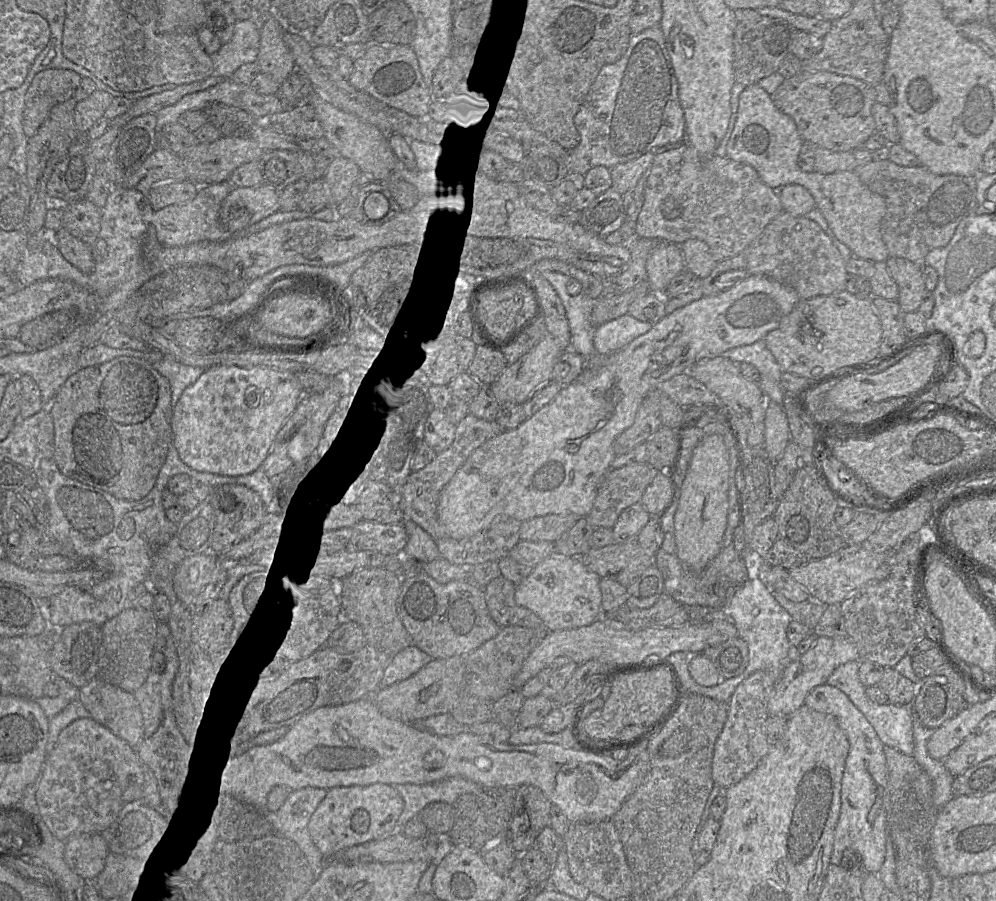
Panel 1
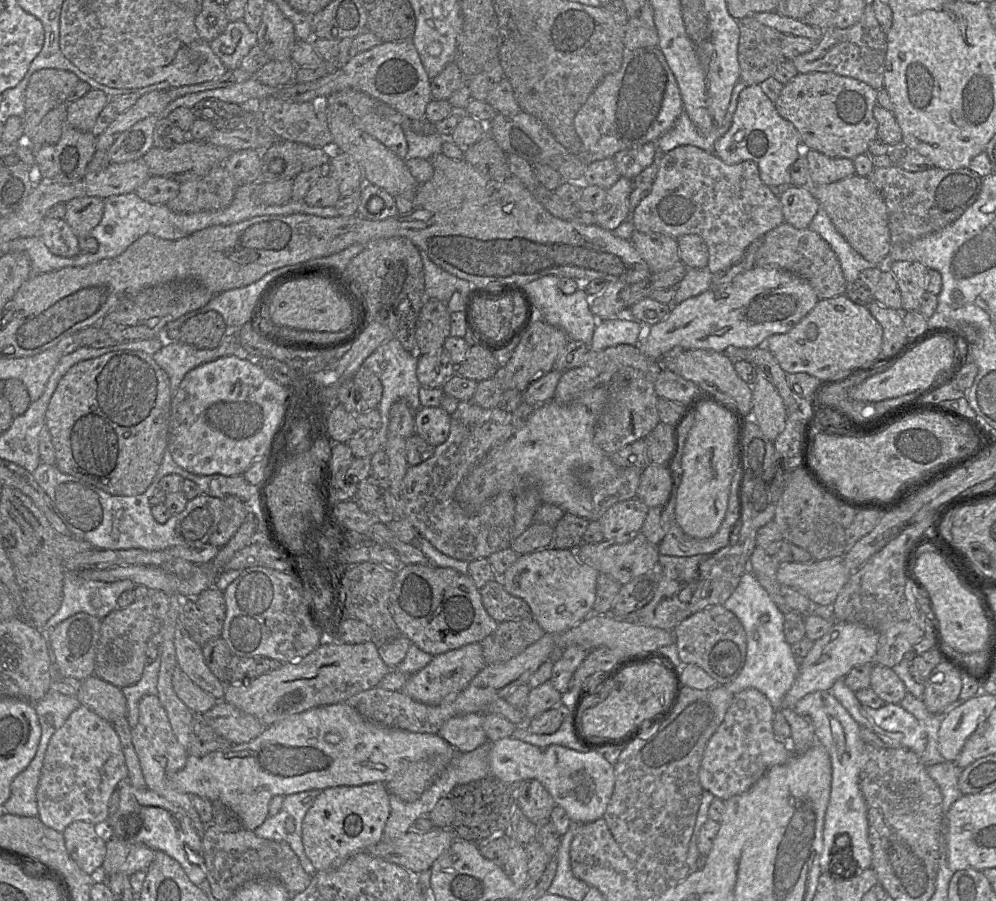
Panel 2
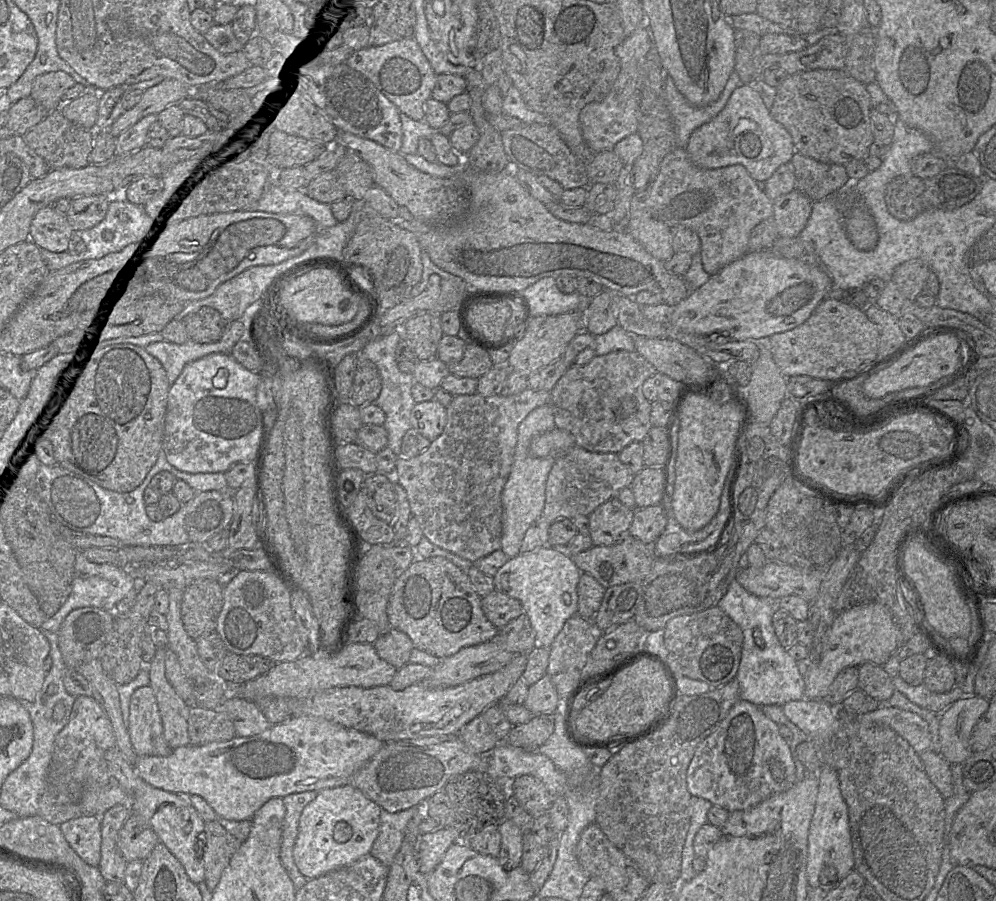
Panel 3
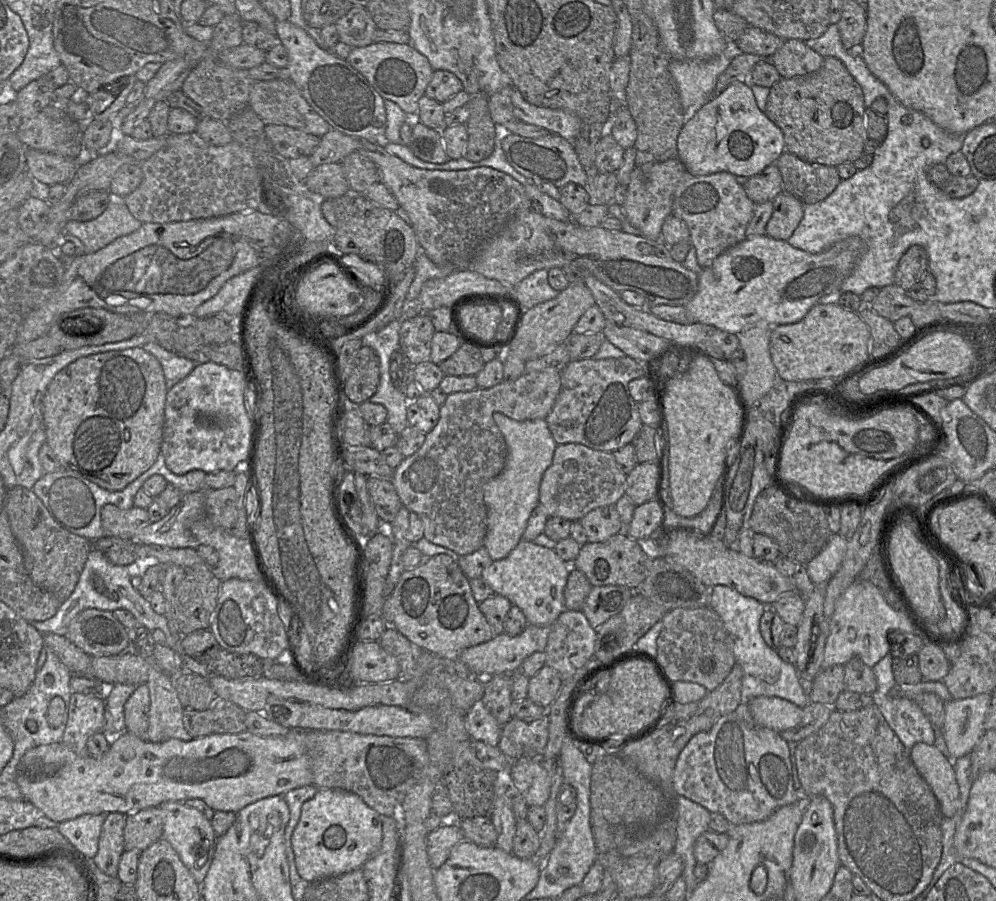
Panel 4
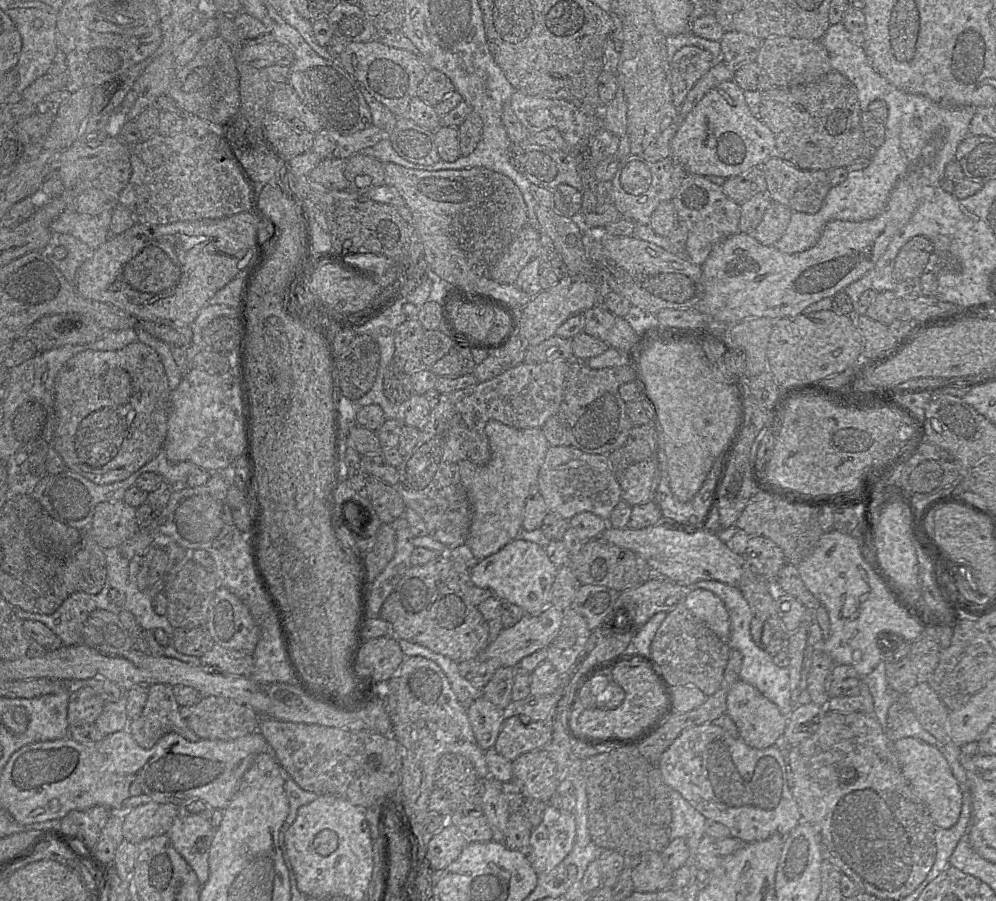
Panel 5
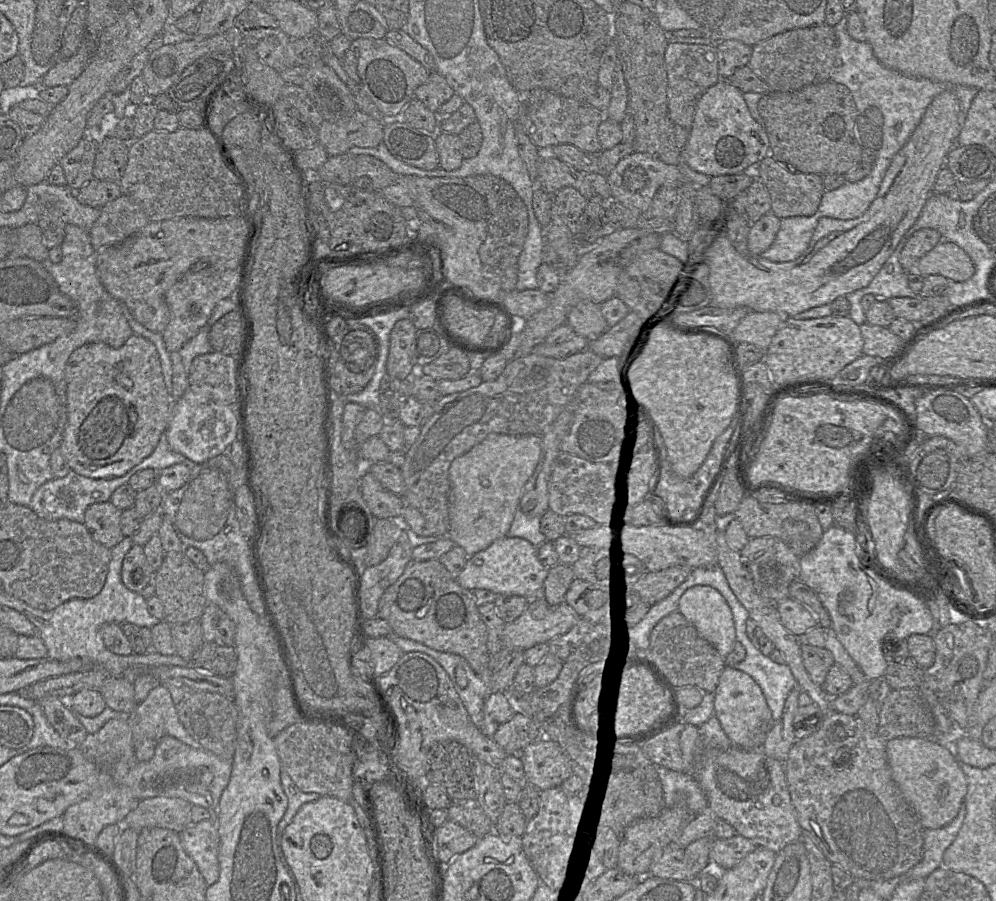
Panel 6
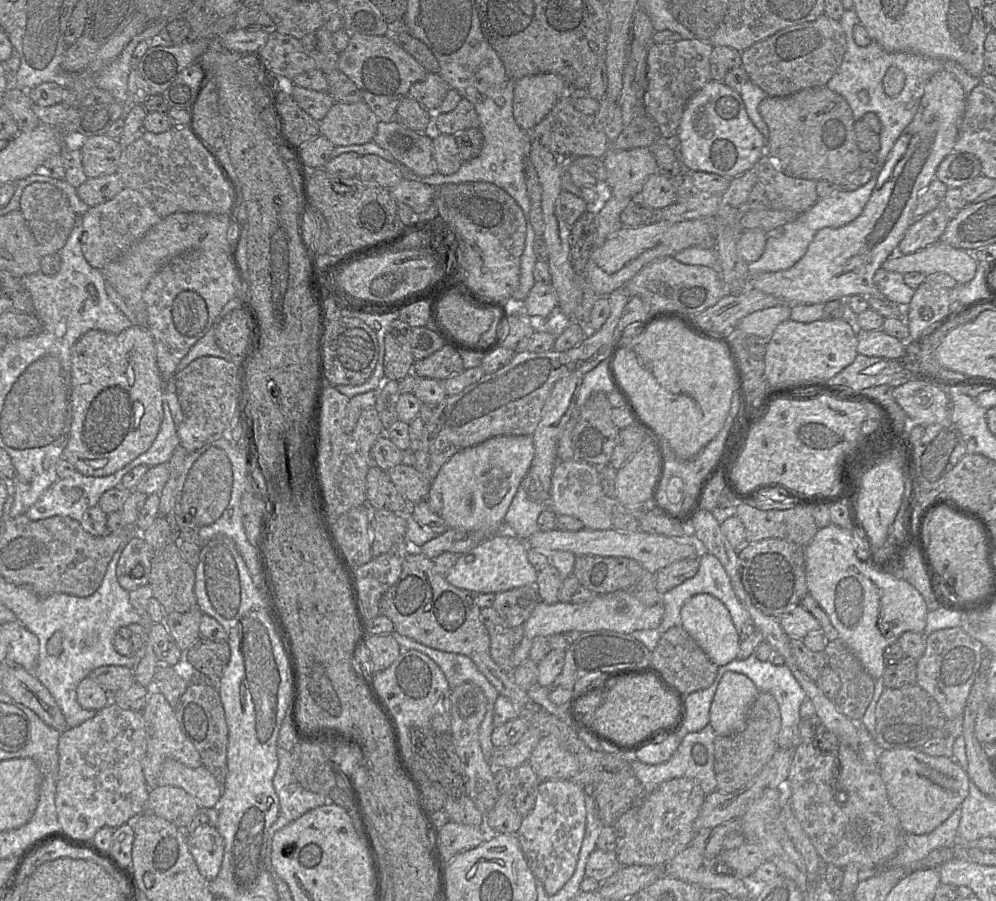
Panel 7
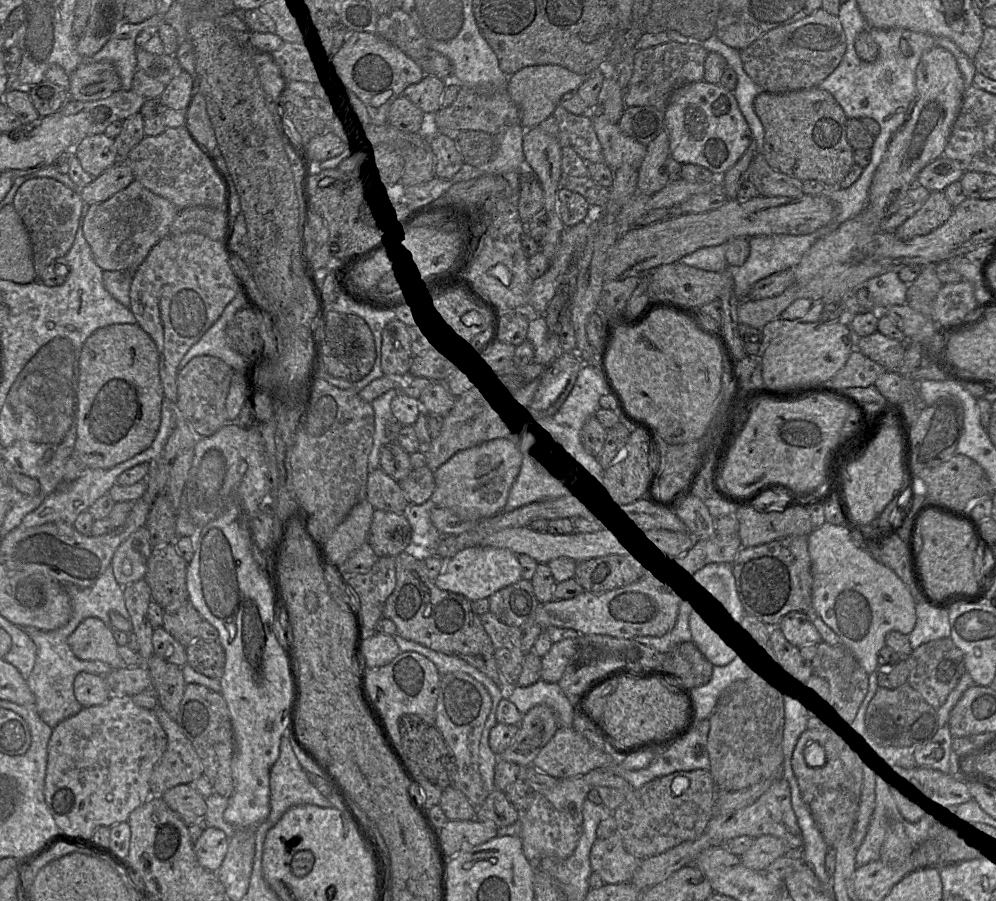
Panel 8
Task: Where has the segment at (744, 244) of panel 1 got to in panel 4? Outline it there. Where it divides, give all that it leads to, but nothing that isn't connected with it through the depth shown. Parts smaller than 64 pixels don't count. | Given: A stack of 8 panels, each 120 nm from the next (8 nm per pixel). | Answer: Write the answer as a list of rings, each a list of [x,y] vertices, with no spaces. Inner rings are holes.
[[[718,172],[702,176],[686,176],[675,190],[672,214],[685,222],[689,229],[689,242],[695,249],[697,262],[702,268],[710,267],[713,260],[746,238],[746,228],[751,220],[755,203],[747,196],[742,180],[729,172]]]

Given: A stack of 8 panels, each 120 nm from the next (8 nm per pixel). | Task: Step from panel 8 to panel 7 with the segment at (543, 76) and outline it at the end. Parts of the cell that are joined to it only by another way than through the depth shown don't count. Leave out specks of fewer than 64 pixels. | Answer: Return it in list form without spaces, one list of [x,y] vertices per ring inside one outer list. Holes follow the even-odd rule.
[[[553,73],[526,76],[515,81],[514,119],[525,132],[529,132],[569,90],[564,79]]]

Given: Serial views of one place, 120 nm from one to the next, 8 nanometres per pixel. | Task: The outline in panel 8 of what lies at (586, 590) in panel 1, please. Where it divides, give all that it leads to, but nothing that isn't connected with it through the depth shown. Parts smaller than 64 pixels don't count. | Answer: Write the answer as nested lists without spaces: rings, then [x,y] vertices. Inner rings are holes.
[[[477,545],[465,548],[446,560],[443,571],[434,580],[434,583],[442,590],[475,601],[489,598],[496,591],[521,579],[521,566],[516,554],[503,548]]]

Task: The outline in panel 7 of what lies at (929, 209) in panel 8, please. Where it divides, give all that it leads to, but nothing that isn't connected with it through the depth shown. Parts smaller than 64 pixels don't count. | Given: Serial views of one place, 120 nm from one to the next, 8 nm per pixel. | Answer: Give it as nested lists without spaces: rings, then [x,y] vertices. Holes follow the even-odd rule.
[[[943,204],[929,211],[907,229],[898,253],[911,254],[933,245],[939,241],[951,218],[952,213]]]

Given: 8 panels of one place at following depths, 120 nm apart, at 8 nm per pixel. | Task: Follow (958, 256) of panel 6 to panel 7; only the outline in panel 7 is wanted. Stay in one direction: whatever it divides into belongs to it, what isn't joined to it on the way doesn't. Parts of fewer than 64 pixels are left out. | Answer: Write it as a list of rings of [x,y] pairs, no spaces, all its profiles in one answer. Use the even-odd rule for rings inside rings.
[[[937,241],[911,254],[902,255],[897,252],[889,257],[881,268],[900,274],[921,272],[925,276],[942,272],[951,276],[957,284],[965,285],[974,278],[978,261],[970,251]]]

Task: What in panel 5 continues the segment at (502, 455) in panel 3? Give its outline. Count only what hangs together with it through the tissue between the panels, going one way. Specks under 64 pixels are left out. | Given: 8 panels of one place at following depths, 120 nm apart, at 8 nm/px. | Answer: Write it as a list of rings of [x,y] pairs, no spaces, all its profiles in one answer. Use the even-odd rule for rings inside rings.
[[[568,360],[538,364],[522,362],[491,380],[441,394],[438,404],[431,409],[428,422],[420,430],[418,443],[396,467],[398,482],[395,487],[406,507],[422,517],[428,535],[449,549],[466,543],[471,506],[461,483],[459,463],[468,460],[483,466],[489,461],[490,447],[485,433],[489,420],[517,429],[542,428],[564,398],[568,369]]]

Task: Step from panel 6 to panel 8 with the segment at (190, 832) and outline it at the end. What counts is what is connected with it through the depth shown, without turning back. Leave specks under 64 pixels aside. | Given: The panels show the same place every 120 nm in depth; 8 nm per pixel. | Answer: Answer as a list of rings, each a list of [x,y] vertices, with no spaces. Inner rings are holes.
[[[207,827],[194,843],[199,863],[206,869],[217,872],[222,865],[229,847],[229,838],[218,828]]]

